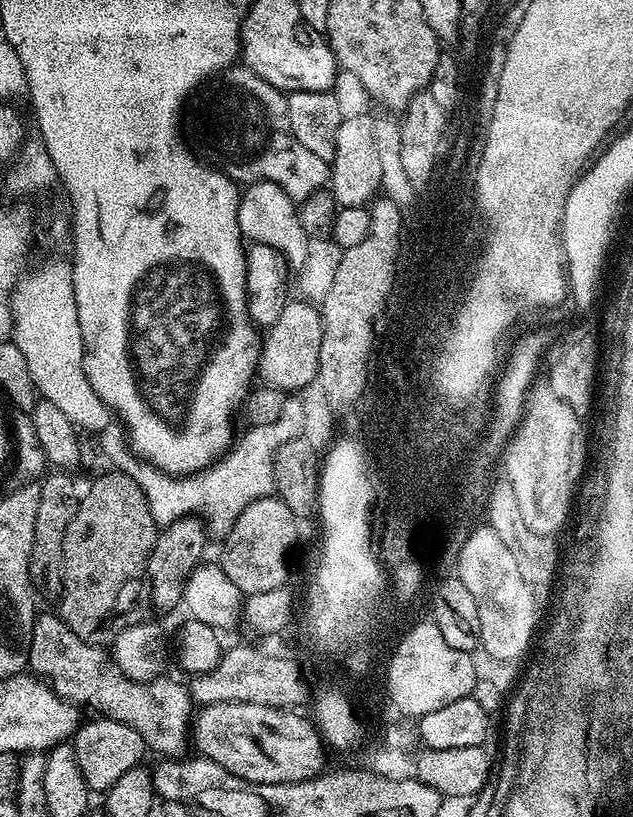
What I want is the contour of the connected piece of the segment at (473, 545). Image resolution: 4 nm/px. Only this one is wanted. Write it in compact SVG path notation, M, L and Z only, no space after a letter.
M476 526L462 546L460 557L454 569L455 575L470 590L474 603L478 605L478 626L480 627L480 648L492 660L501 660L504 664L512 664L520 660L528 652L528 647L533 647L532 635L537 635L536 628L536 600L533 589L522 580L509 550L498 538L498 534L489 526Z

